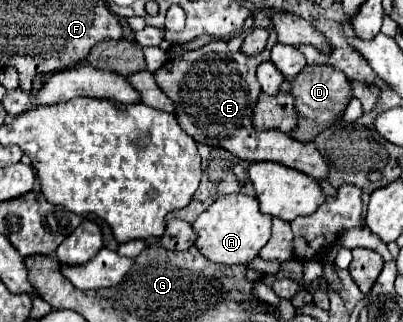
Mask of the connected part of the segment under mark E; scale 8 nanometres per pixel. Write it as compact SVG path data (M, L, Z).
M213 42L207 46L185 52L175 60L167 62L155 72L157 86L173 100L175 116L179 126L195 140L209 146L219 146L229 150L233 156L247 162L279 162L289 168L295 168L315 180L329 178L329 166L315 148L313 142L299 142L289 138L279 130L259 132L251 126L253 108L261 94L261 84L257 82L257 66L269 60L271 50L267 48L253 60L253 68L213 68Z

